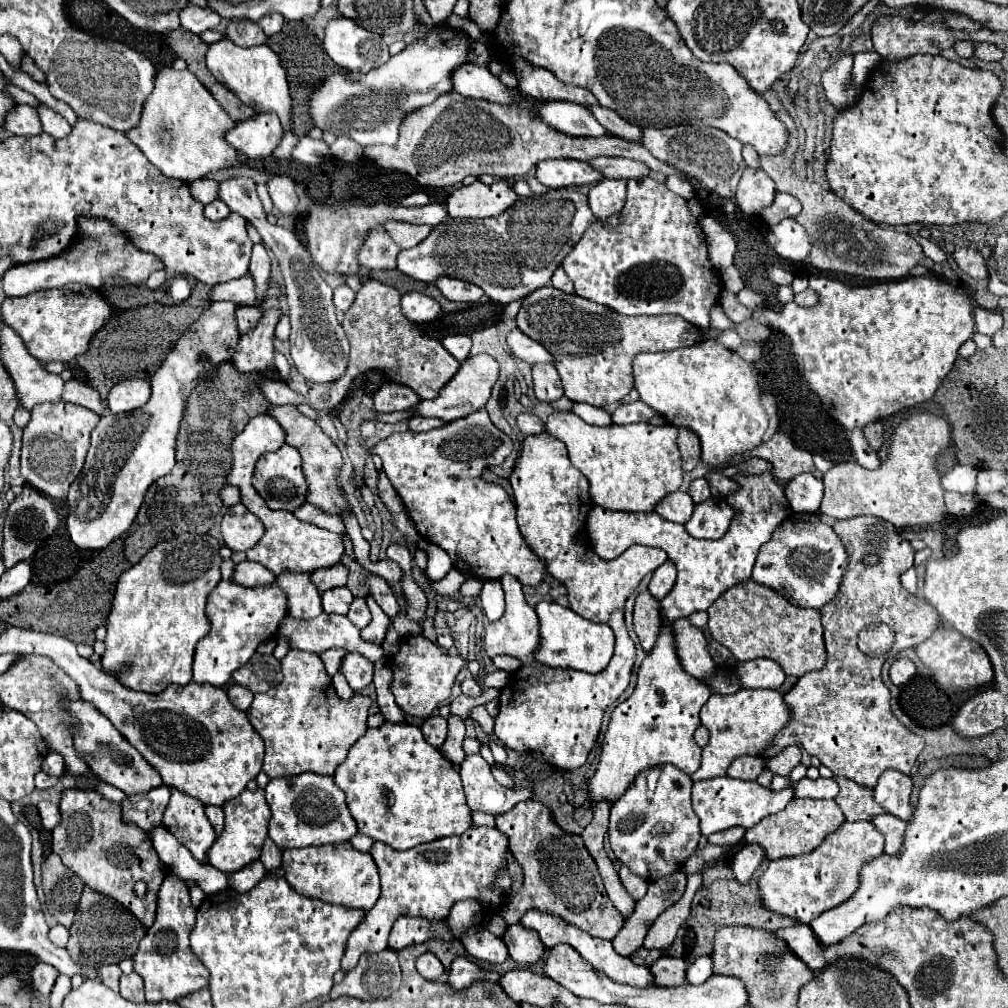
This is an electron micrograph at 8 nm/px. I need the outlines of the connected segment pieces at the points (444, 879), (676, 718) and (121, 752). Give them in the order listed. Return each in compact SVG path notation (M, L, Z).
M469 827L461 837L445 837L409 851L397 851L381 841L371 845L371 857L377 863L381 877L381 897L363 921L347 939L347 949L341 959L341 969L351 971L363 953L377 953L387 947L387 937L393 923L401 915L445 919L451 907L461 899L477 899L487 911L499 911L505 903L505 893L493 887L493 871L507 867L505 851L509 839L495 827Z
M661 627L659 641L639 669L635 693L613 709L603 739L599 769L589 781L591 797L615 801L627 791L637 773L663 763L671 763L689 775L695 773L701 763L701 747L693 743L693 733L699 727L699 711L709 695L711 691L705 689L703 683L681 669L675 653L673 629Z
M69 701L65 703L65 707L69 707L71 715L79 719L79 725L75 725L73 737L75 737L75 747L81 753L81 757L91 765L91 769L99 775L101 781L121 789L127 795L137 795L137 793L147 793L155 787L161 787L161 775L157 775L157 771L141 757L141 753L135 751L135 747L129 745L129 741L109 723L109 719L105 719L105 715L101 715L101 711L97 711L91 703L87 701Z

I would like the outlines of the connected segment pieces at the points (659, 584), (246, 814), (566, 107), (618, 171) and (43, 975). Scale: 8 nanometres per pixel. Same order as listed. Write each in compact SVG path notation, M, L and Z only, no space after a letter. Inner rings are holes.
M665 561L659 569L653 571L653 577L649 581L649 591L655 599L663 599L673 589L675 573L677 573L677 569L669 561Z
M245 789L239 797L225 803L223 811L225 811L225 829L215 839L215 843L207 849L207 861L223 873L233 873L249 865L251 861L259 859L263 841L267 839L267 823L269 823L271 811L265 803L263 789L257 789L257 791Z
M537 103L533 105L539 109L539 117L555 127L557 131L573 137L601 137L607 135L607 131L601 127L601 123L593 117L593 113L581 105L573 103Z
M597 157L597 159L591 159L589 163L593 163L593 167L597 167L597 171L601 171L609 179L643 179L649 175L647 165L631 159Z
M37 963L35 969L33 969L33 973L31 973L35 987L37 987L43 995L49 995L49 993L51 993L57 975L59 975L57 969L55 969L55 967L49 967L47 963Z

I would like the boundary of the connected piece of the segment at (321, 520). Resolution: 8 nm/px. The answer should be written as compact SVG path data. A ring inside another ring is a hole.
M305 503L297 513L295 513L301 521L307 521L307 523L313 523L321 529L327 529L327 531L337 531L339 535L345 535L345 527L343 527L343 521L341 517L333 515L333 513L327 513L311 503Z

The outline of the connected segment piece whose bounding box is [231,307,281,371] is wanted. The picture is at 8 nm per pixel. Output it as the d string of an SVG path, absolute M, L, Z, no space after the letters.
M271 307L263 311L259 323L249 329L233 355L233 367L237 371L271 371L275 369L275 347L273 347L273 331L281 319L281 311Z

